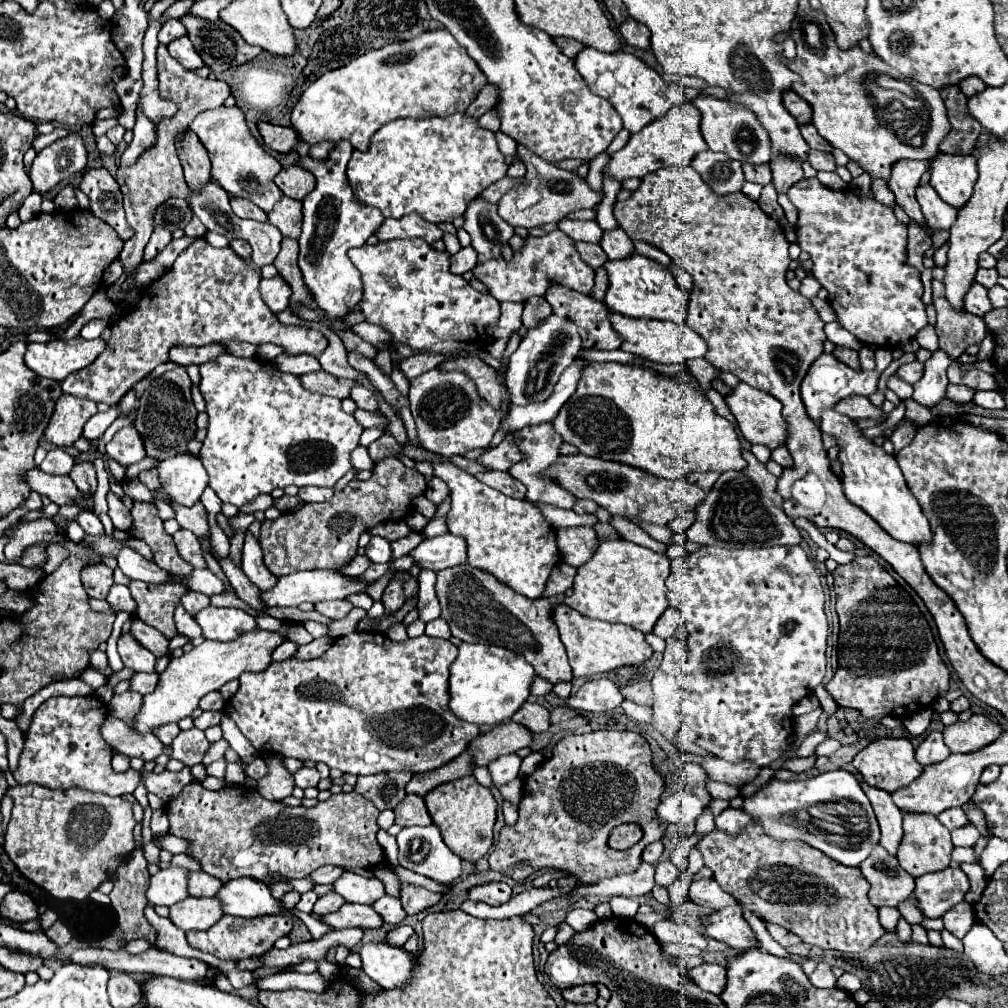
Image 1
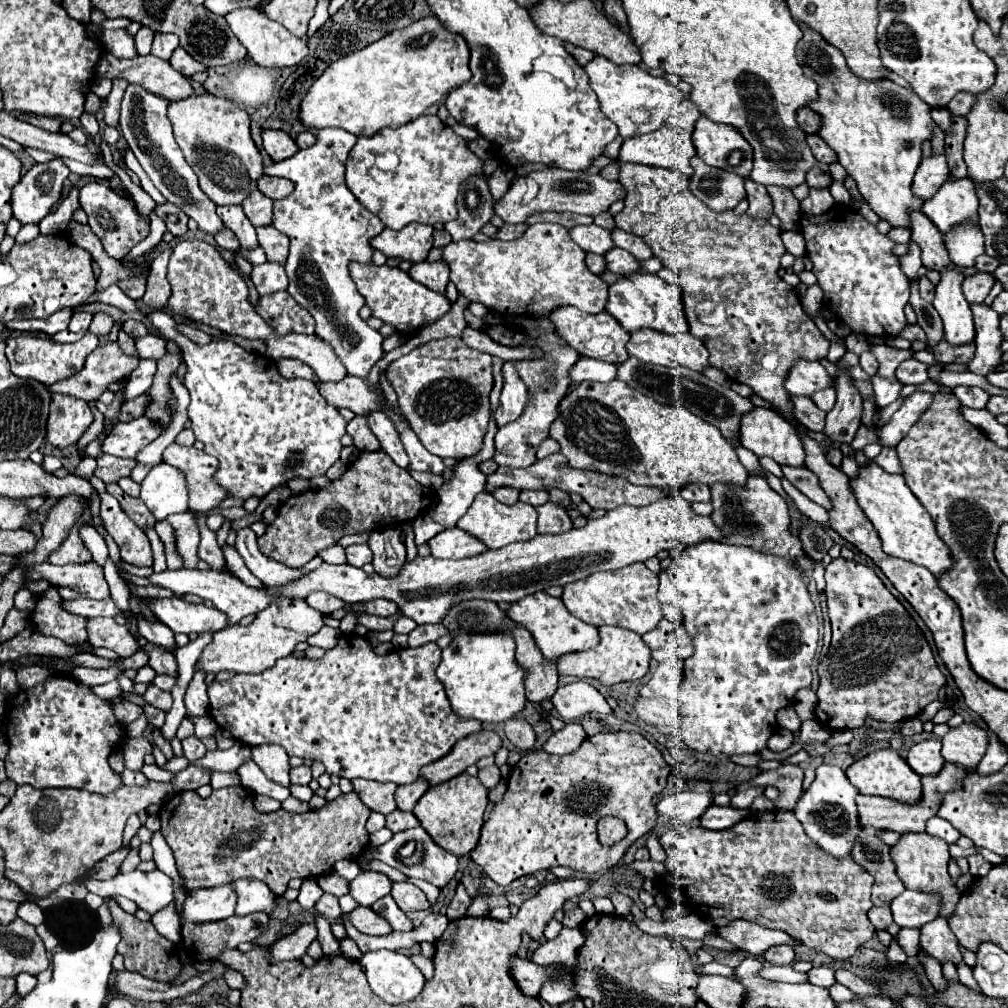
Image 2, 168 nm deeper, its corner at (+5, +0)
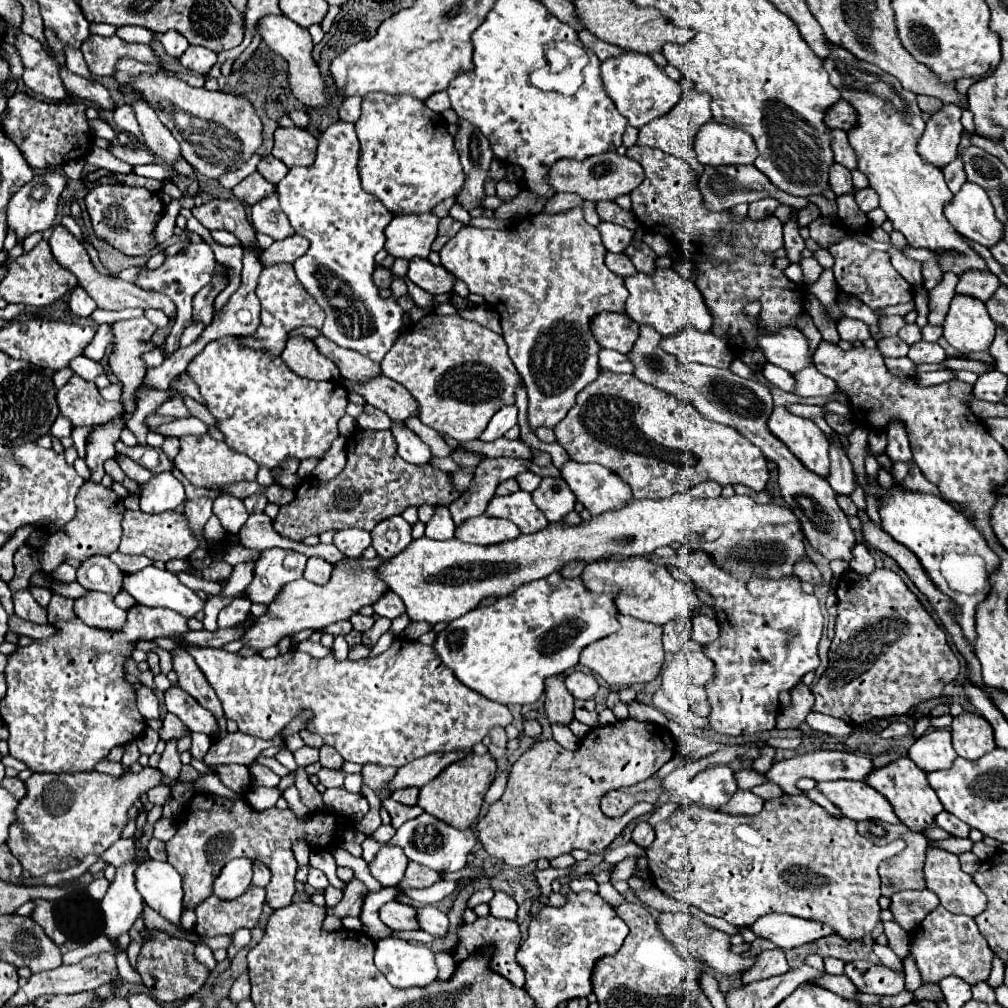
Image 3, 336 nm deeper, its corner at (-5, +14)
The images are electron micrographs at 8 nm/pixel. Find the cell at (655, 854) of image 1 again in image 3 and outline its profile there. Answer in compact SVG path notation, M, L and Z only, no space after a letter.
M639 822L639 824L633 828L631 838L633 838L633 842L637 842L639 846L647 848L647 846L655 840L655 832L653 832L653 828L651 828L649 822Z

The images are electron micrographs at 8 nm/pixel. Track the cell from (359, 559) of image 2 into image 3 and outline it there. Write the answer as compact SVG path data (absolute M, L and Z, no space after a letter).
M345 528L335 532L333 544L347 556L347 558L359 558L367 546L371 546L371 534L363 532L359 528Z

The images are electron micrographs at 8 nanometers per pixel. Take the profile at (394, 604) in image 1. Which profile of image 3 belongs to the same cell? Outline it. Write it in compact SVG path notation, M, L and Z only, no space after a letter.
M387 592L385 596L381 596L375 604L373 604L373 610L379 614L379 616L385 616L389 620L401 616L405 612L405 606L401 602L401 598L395 594L395 592Z

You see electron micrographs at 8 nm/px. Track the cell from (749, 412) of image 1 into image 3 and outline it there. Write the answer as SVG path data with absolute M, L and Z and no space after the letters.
M783 406L775 408L769 418L771 432L801 460L801 464L827 478L829 474L829 440L813 420L789 414Z

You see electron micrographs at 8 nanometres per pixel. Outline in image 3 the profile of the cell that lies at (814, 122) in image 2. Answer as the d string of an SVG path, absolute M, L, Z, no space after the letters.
M839 100L835 106L831 106L827 110L825 124L829 128L839 128L839 130L849 132L857 124L857 112L855 112L855 108L849 102Z

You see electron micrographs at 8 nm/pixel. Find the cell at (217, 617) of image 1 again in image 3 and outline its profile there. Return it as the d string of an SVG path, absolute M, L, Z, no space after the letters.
M147 566L139 572L125 574L123 590L129 592L143 606L163 606L183 614L185 618L193 618L203 610L203 600L183 586L171 572L159 570L155 566Z

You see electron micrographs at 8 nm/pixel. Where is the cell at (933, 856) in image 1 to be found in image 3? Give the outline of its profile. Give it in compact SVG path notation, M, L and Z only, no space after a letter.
M929 846L927 848L927 860L925 860L925 868L923 870L925 870L927 888L937 894L941 906L947 908L949 912L967 914L967 916L975 918L975 916L979 916L985 910L985 904L987 904L985 894L979 890L979 886L973 882L973 878L961 870L959 858L955 854Z

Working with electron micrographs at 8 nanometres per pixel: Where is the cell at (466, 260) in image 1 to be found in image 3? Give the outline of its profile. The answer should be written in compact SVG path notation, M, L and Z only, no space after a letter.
M413 258L409 262L409 272L407 278L417 284L421 290L429 294L447 294L453 288L453 274L447 272L443 266L435 266L429 260Z

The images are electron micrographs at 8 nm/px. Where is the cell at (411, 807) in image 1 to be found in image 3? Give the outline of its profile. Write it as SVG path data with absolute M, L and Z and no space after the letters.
M385 798L383 800L383 808L389 812L389 816L391 816L391 826L393 828L399 828L403 822L407 822L407 820L411 820L411 818L417 818L419 814L423 814L423 810L419 808L419 806L403 806L403 804L399 804L399 802L395 802L395 800L391 800L391 798Z

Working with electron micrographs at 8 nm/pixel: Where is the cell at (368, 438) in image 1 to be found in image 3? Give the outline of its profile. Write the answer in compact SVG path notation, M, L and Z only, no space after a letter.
M393 422L393 436L399 444L399 456L411 464L429 464L433 460L433 454L429 450L429 446L411 430L403 428L405 424L401 422Z

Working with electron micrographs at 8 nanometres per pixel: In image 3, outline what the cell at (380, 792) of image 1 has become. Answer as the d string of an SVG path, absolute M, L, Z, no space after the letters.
M365 764L363 766L363 782L375 790L379 796L385 796L385 784L395 776L395 768L379 766L379 764Z

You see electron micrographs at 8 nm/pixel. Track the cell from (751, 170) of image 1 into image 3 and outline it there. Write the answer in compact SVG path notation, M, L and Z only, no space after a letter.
M773 198L751 202L751 204L749 204L749 214L747 214L747 216L749 216L751 220L763 220L763 218L771 216L771 214L775 212L777 206L779 206L779 202L773 200Z

